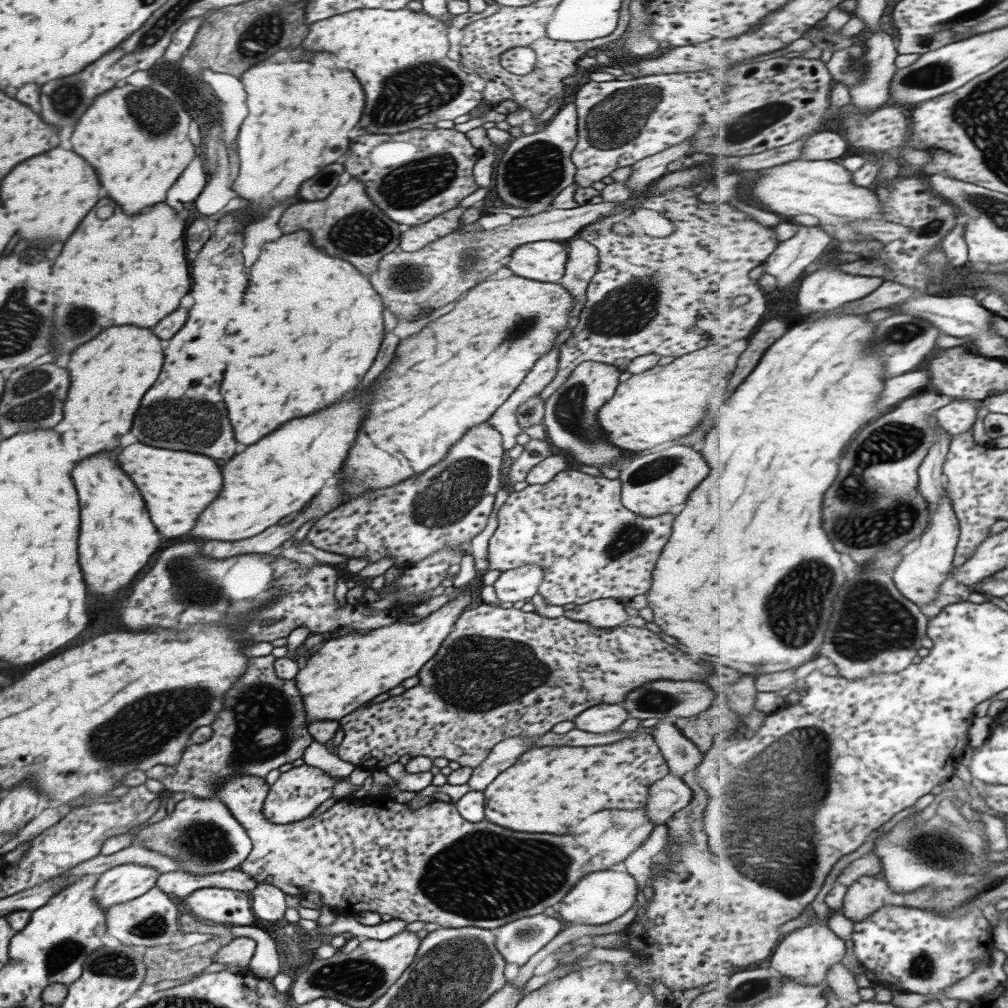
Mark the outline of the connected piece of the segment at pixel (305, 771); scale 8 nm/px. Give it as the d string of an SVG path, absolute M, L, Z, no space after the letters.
M302 765L292 767L289 770L279 773L278 778L269 786L269 791L263 800L261 808L262 816L270 824L290 824L305 819L308 815L319 807L332 794L335 784L333 778L323 774L319 768Z

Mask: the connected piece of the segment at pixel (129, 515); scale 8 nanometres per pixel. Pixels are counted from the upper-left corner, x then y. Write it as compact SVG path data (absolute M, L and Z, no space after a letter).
M101 452L99 456L81 460L71 470L71 480L75 484L81 508L77 540L79 568L87 588L87 602L95 608L115 600L125 588L129 588L135 576L161 548L161 536L149 522L143 500L139 500L133 484L129 484L127 476L119 472L115 458L109 454L111 452Z

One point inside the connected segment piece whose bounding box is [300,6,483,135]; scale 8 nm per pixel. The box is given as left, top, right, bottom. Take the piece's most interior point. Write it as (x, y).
(399, 57)

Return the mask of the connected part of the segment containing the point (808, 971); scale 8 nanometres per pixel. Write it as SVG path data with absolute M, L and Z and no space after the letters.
M815 919L809 925L799 927L798 930L785 937L767 964L778 976L789 977L789 979L804 985L823 985L827 983L829 967L841 962L846 956L846 952L845 940L839 938L827 925L820 924Z

